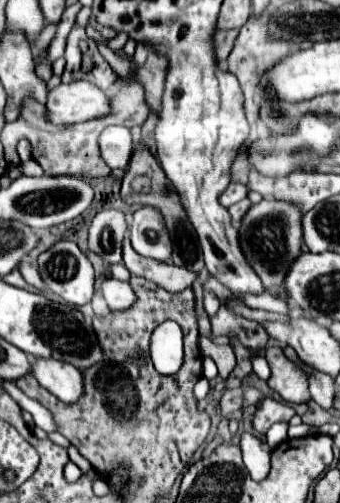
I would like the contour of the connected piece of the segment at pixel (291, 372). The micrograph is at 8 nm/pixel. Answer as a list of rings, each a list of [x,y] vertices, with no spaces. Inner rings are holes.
[[[278,345],[266,347],[266,359],[272,369],[268,385],[288,403],[308,403],[310,393],[306,373],[288,361]]]

